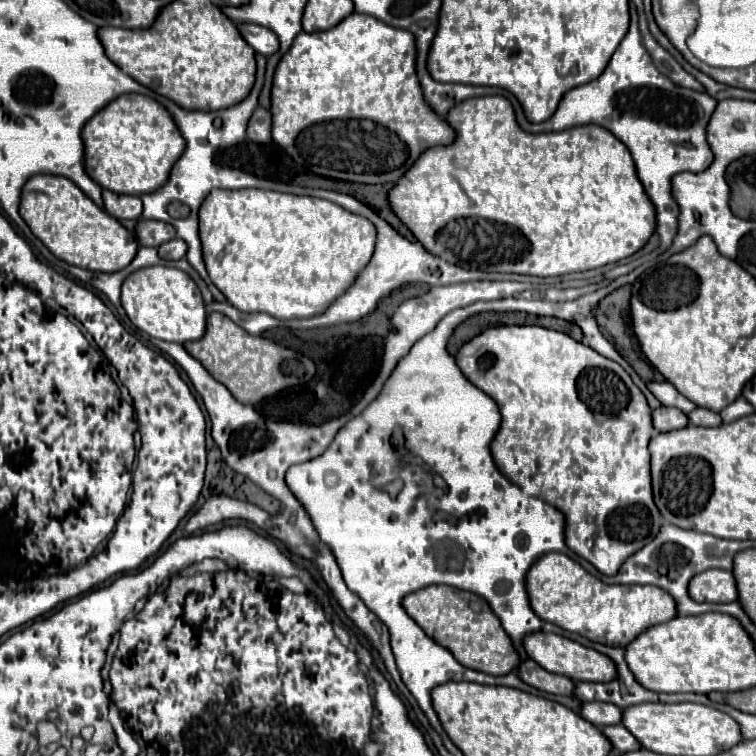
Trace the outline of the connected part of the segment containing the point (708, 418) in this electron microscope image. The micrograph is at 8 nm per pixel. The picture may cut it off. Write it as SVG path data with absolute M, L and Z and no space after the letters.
M696 408L694 412L688 414L690 424L698 424L698 426L718 426L722 424L722 418L718 412L706 410L706 408Z

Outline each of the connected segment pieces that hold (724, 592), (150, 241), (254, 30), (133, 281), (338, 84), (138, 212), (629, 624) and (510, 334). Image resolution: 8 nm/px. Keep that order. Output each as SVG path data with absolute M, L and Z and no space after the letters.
M706 570L690 582L690 596L698 602L734 602L738 600L736 578L728 570Z
M138 220L138 242L140 246L162 246L164 242L170 242L176 238L176 228L172 224L160 222L160 220Z
M242 24L240 26L242 36L246 38L246 42L262 56L272 56L274 52L278 52L280 48L280 40L278 36L274 36L274 32L270 32L268 28L262 26L254 26L254 24Z
M150 266L130 274L122 284L122 306L130 322L152 338L186 344L200 340L206 332L206 310L196 282L182 270Z
M350 14L344 18L338 26L324 30L324 32L312 32L312 34L298 34L292 48L282 56L276 74L274 74L274 86L272 86L272 138L274 142L286 152L294 156L296 164L306 166L318 176L334 178L334 180L348 180L348 182L358 182L358 184L386 184L386 182L398 182L418 160L422 152L434 146L448 146L454 142L454 128L434 112L434 108L428 104L424 98L422 86L416 76L416 44L414 44L414 34L402 28L388 26L380 22L374 16L368 14Z
M110 190L102 192L104 208L108 214L116 214L118 220L138 220L142 216L142 200L138 196L128 194L116 194Z
M544 554L528 572L526 588L532 610L542 620L548 620L568 632L586 636L592 642L606 646L628 646L646 628L668 622L678 616L674 598L658 586L618 586L604 584L586 572L566 554Z
M496 326L496 328L488 328L484 330L480 336L472 338L470 342L466 342L460 348L460 354L456 354L456 358L460 356L460 370L462 374L472 380L474 386L478 386L480 390L484 390L490 398L496 400L500 414L502 414L502 424L498 434L494 436L494 442L490 446L494 462L498 466L498 470L512 480L514 484L532 478L532 482L536 484L538 492L544 496L546 502L550 502L552 506L556 506L560 512L564 512L566 516L566 544L570 550L574 550L578 556L586 558L590 564L594 564L598 568L598 572L606 574L606 576L614 576L618 574L622 562L626 558L630 558L634 552L638 552L640 548L644 548L646 542L654 540L660 532L662 526L662 516L654 504L654 496L652 496L652 476L650 476L650 452L648 452L648 442L654 434L654 426L652 426L652 410L644 398L644 394L640 392L640 388L632 382L630 374L616 364L614 360L604 358L602 354L598 354L596 350L592 350L590 346L576 342L572 336L564 334L564 332L556 332L556 330L548 330L542 326Z

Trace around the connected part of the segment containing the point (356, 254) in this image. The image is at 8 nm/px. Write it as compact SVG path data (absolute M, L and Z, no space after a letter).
M248 188L248 190L212 190L202 208L200 208L200 240L202 240L202 252L204 252L204 262L208 268L210 280L216 284L216 288L230 300L232 306L236 306L240 312L266 312L278 320L290 320L290 318L310 318L322 314L336 296L342 296L350 284L354 284L358 272L366 268L366 262L370 262L376 246L376 226L370 224L370 220L352 214L344 208L340 208L334 202L312 198L312 196L296 196L296 194L284 194L276 190L258 190L258 188Z

